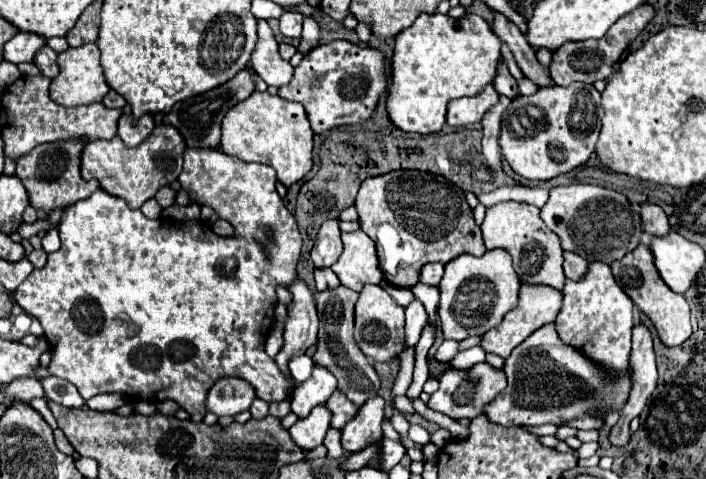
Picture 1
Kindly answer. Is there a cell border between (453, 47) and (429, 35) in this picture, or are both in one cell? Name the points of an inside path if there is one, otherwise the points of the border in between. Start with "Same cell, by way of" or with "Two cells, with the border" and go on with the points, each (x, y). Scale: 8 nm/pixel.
Same cell, by way of (443, 42)

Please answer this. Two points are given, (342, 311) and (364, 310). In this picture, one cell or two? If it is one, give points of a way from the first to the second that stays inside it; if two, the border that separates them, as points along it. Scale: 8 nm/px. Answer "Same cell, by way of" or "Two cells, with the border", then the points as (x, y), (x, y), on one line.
Two cells, with the border (359, 293), (359, 299), (354, 309), (354, 337), (363, 354), (372, 363)

